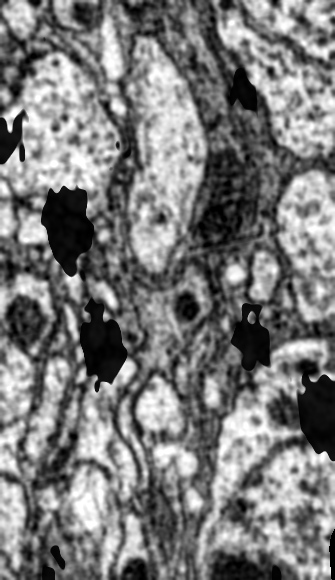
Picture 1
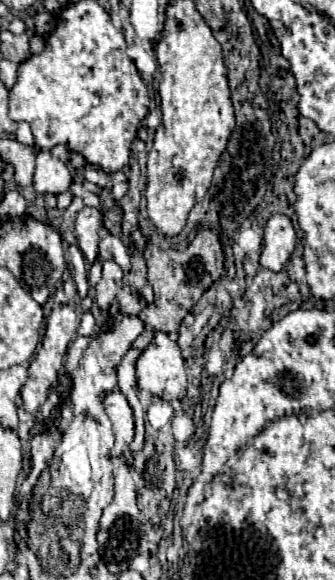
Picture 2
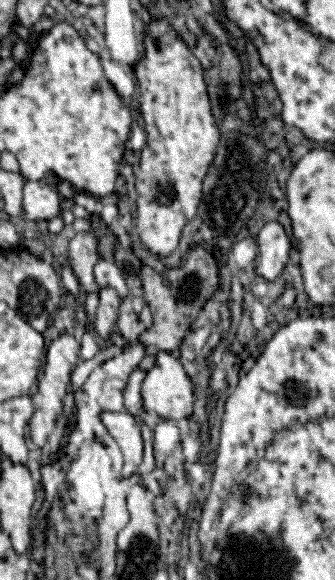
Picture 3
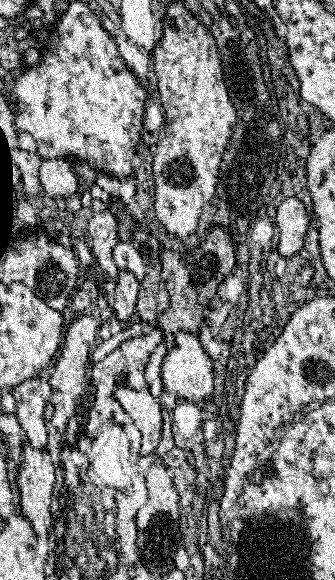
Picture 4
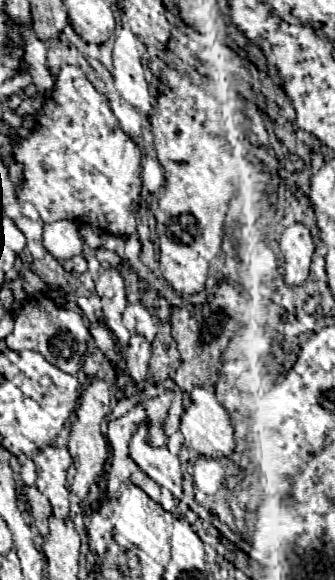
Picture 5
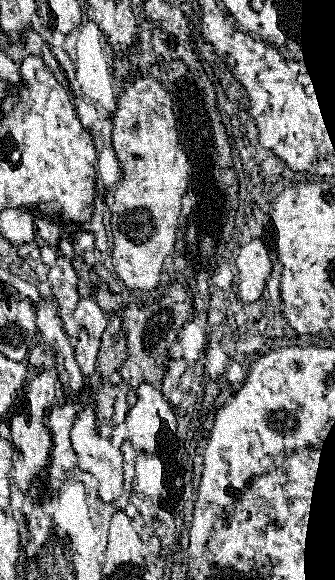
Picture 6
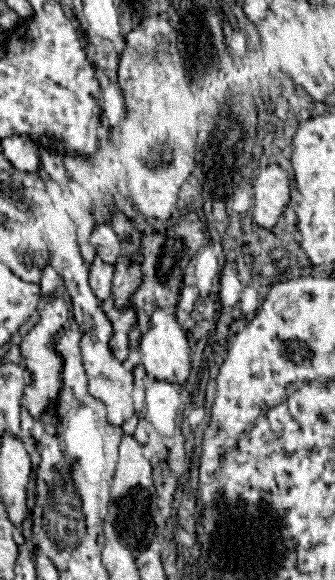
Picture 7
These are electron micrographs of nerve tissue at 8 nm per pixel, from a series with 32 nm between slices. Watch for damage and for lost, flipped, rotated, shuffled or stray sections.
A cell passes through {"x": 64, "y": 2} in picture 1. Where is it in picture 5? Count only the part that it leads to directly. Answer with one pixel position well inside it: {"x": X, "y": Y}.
{"x": 93, "y": 21}

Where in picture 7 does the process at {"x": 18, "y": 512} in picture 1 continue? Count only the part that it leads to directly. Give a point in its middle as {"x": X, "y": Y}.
{"x": 14, "y": 466}

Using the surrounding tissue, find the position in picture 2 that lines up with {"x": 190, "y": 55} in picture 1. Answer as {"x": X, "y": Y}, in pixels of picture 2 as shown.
{"x": 222, "y": 18}

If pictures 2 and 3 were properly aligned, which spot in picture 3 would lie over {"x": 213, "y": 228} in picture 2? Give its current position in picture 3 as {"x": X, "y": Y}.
{"x": 205, "y": 243}

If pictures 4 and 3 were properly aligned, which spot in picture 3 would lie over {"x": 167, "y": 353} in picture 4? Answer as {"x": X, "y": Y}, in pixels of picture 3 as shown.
{"x": 149, "y": 374}

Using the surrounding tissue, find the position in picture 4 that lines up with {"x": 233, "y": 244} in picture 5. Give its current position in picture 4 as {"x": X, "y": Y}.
{"x": 226, "y": 192}

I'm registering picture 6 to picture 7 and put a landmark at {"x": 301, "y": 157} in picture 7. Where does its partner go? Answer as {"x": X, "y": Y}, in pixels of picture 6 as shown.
{"x": 284, "y": 228}

